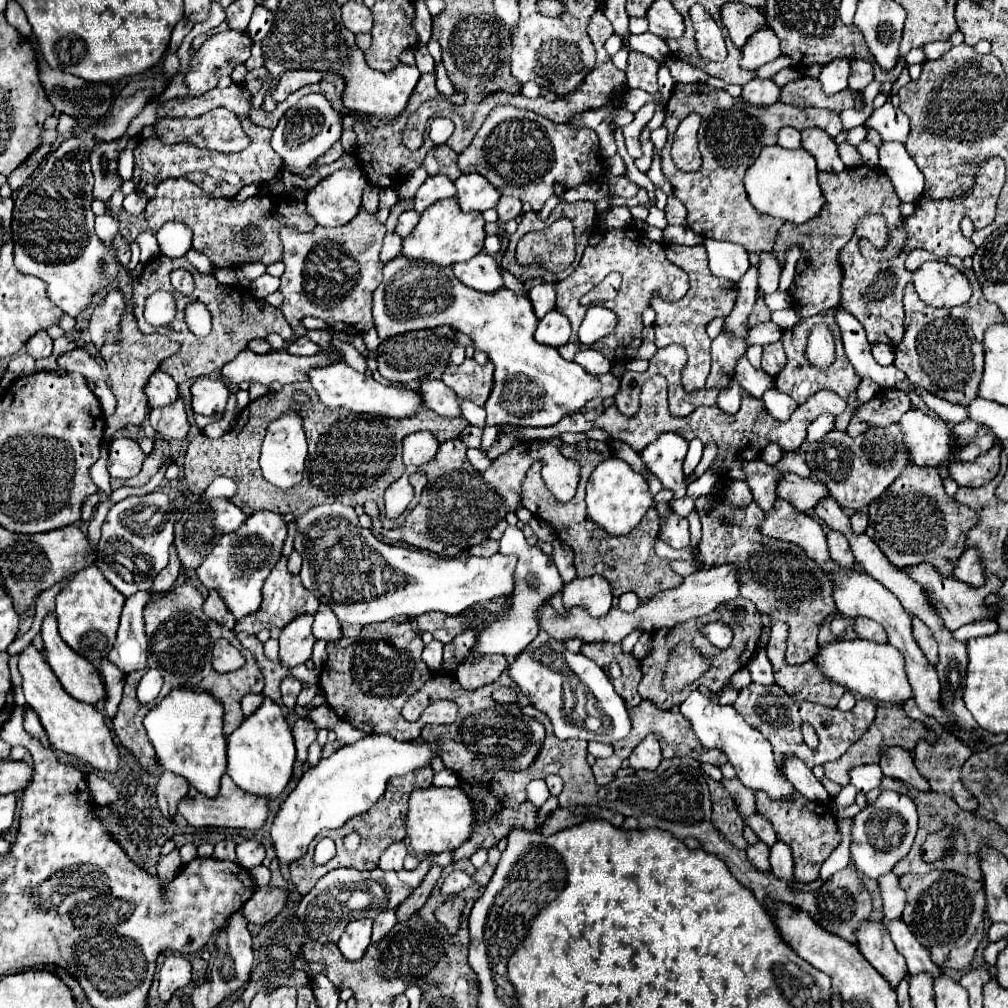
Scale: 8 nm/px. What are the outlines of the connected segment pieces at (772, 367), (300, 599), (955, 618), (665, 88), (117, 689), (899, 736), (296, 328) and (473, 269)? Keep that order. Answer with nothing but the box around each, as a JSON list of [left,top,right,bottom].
[[762,341,786,377],[234,557,320,635],[904,565,1002,631],[657,63,675,103],[102,659,124,721],[824,705,936,787],[280,209,386,337],[452,253,504,293]]

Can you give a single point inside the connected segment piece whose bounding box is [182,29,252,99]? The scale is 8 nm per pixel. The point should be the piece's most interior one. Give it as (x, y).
(217, 56)

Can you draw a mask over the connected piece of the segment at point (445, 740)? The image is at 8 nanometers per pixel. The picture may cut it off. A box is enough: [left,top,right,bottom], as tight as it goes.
[402,669,544,783]

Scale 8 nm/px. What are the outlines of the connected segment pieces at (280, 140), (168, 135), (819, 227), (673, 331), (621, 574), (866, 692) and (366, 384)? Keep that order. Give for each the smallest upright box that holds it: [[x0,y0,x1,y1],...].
[[272,95,344,169],[156,107,250,153],[773,167,906,317],[650,245,738,389],[522,441,684,601],[814,639,912,703],[308,361,422,417]]

